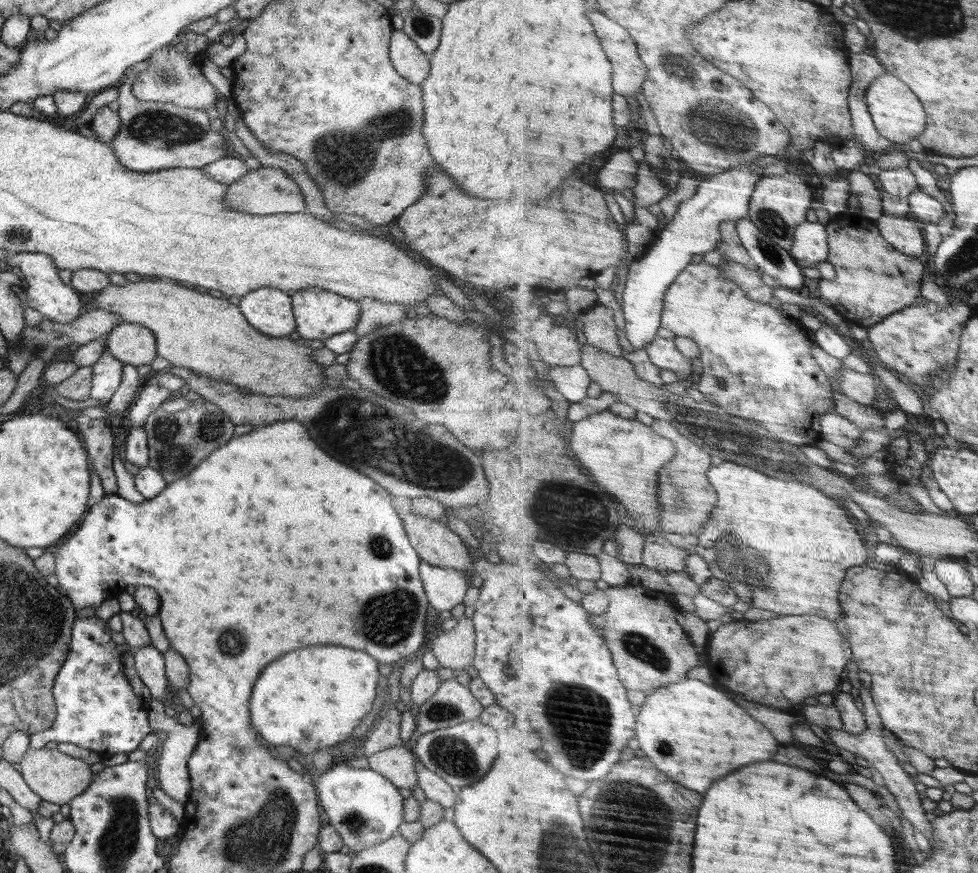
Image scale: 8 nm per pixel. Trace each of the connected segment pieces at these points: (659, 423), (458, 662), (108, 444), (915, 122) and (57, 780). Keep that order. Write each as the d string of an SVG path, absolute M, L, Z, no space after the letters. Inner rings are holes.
M655 419L651 427L666 438L674 440L678 450L676 457L660 471L660 502L662 502L660 526L665 532L700 535L719 504L719 492L709 478L709 472L716 464L712 453L686 437L670 421Z
M462 617L451 630L440 633L428 646L441 667L466 670L475 655L475 628L470 617Z
M80 414L72 423L78 425L78 430L84 436L83 445L88 453L89 469L98 473L106 495L117 494L116 476L112 469L114 434L109 423L84 414Z
M887 72L872 83L872 87L868 89L866 102L878 130L892 141L909 143L928 128L929 116L922 99L918 98L918 94L914 94L914 90L904 80L900 80L892 73Z
M29 747L19 764L20 775L36 795L44 801L60 806L69 804L76 796L82 794L93 776L90 766L86 762L68 756L68 754L62 754L57 749L48 750L45 747L39 750Z

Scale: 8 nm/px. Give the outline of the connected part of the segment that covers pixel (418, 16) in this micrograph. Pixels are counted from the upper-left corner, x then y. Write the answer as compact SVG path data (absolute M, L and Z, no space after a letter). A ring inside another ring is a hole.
M413 9L409 15L403 17L403 20L401 30L417 44L423 53L429 55L437 49L442 32L440 18L427 15L419 9Z

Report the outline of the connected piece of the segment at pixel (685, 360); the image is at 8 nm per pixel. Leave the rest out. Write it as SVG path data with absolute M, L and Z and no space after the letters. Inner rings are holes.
M658 337L647 347L651 362L663 369L678 372L683 381L690 379L694 372L692 359L688 358L676 345L675 339Z

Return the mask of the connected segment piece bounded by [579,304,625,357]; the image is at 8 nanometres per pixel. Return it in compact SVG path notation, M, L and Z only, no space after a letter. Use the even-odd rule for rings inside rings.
M598 304L579 319L579 325L587 337L588 344L616 356L624 356L625 350L620 344L618 324L612 308Z

